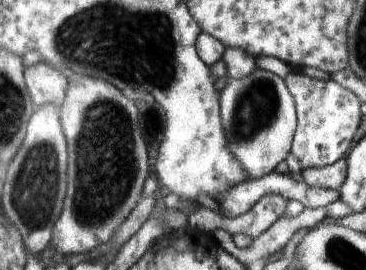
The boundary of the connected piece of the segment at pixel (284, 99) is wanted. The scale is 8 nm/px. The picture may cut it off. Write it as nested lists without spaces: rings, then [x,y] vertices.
[[[257,67],[248,77],[241,80],[228,76],[225,87],[220,91],[220,119],[227,132],[228,149],[232,150],[234,157],[242,165],[248,180],[262,179],[264,175],[272,173],[280,161],[288,157],[296,131],[296,109],[292,94],[288,91],[284,80],[274,72]]]

